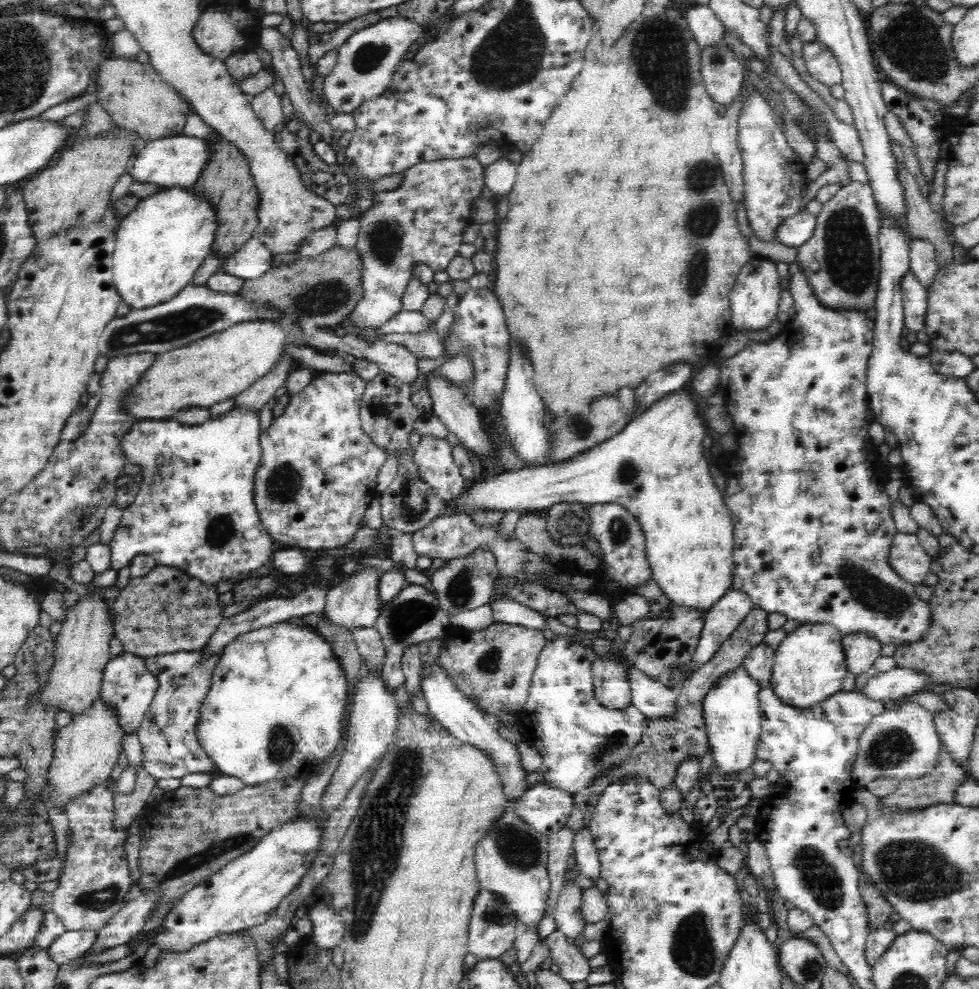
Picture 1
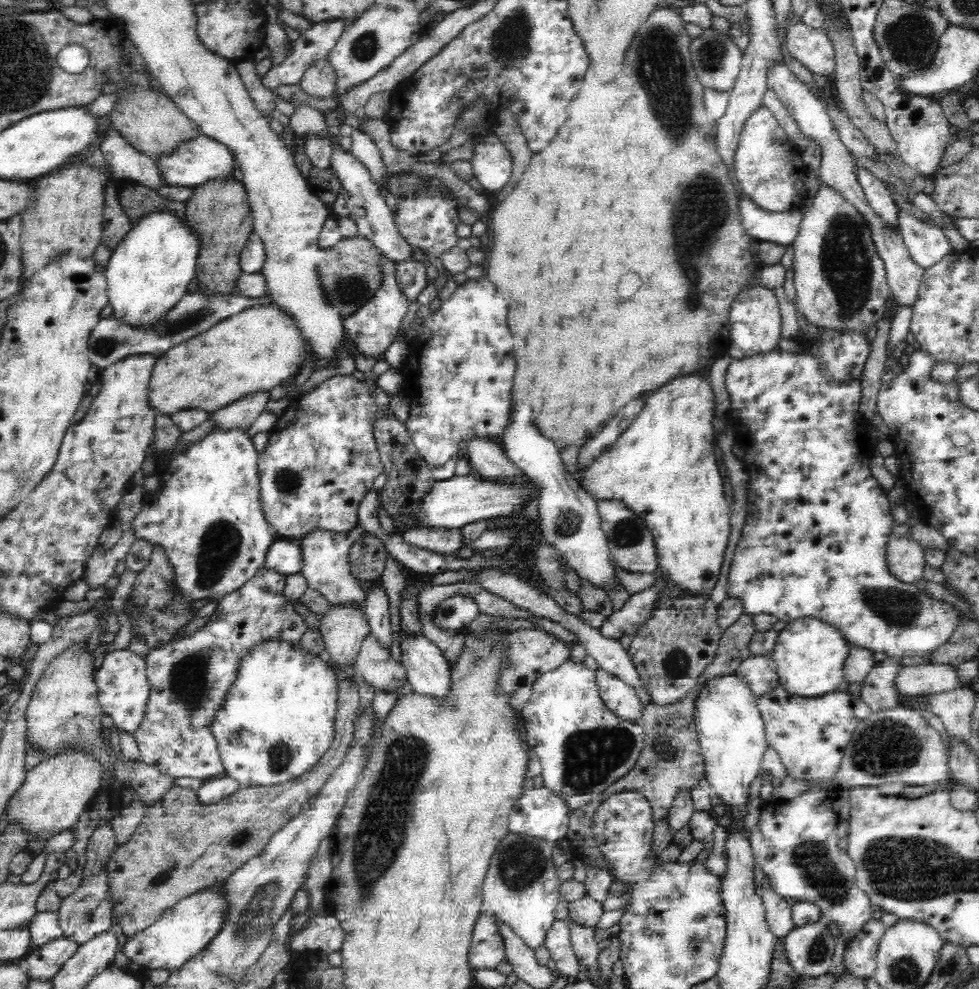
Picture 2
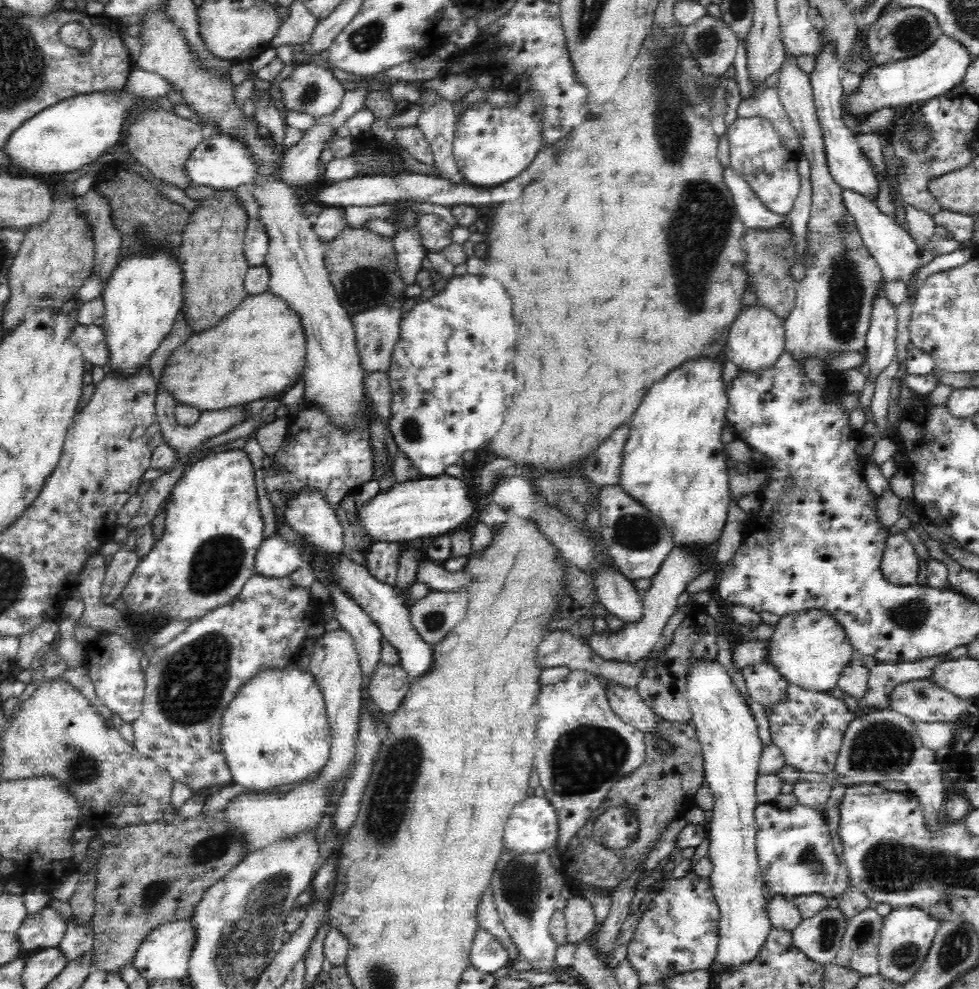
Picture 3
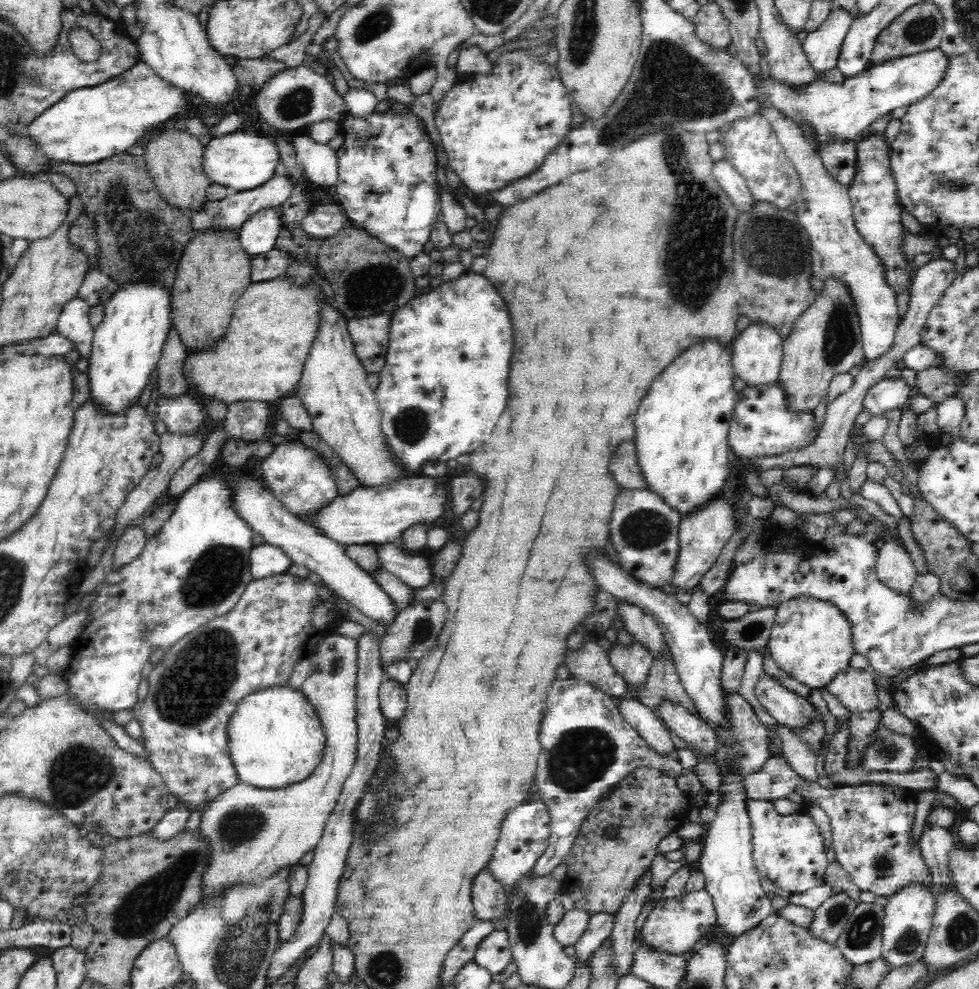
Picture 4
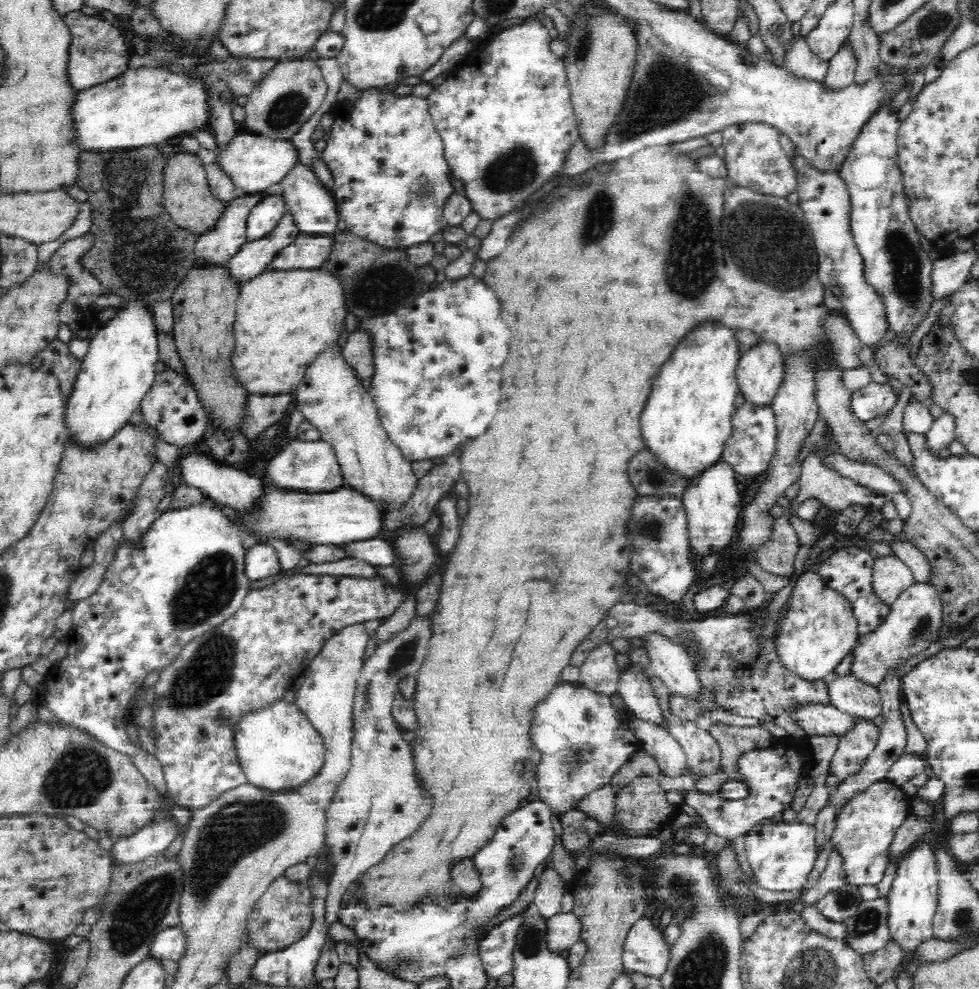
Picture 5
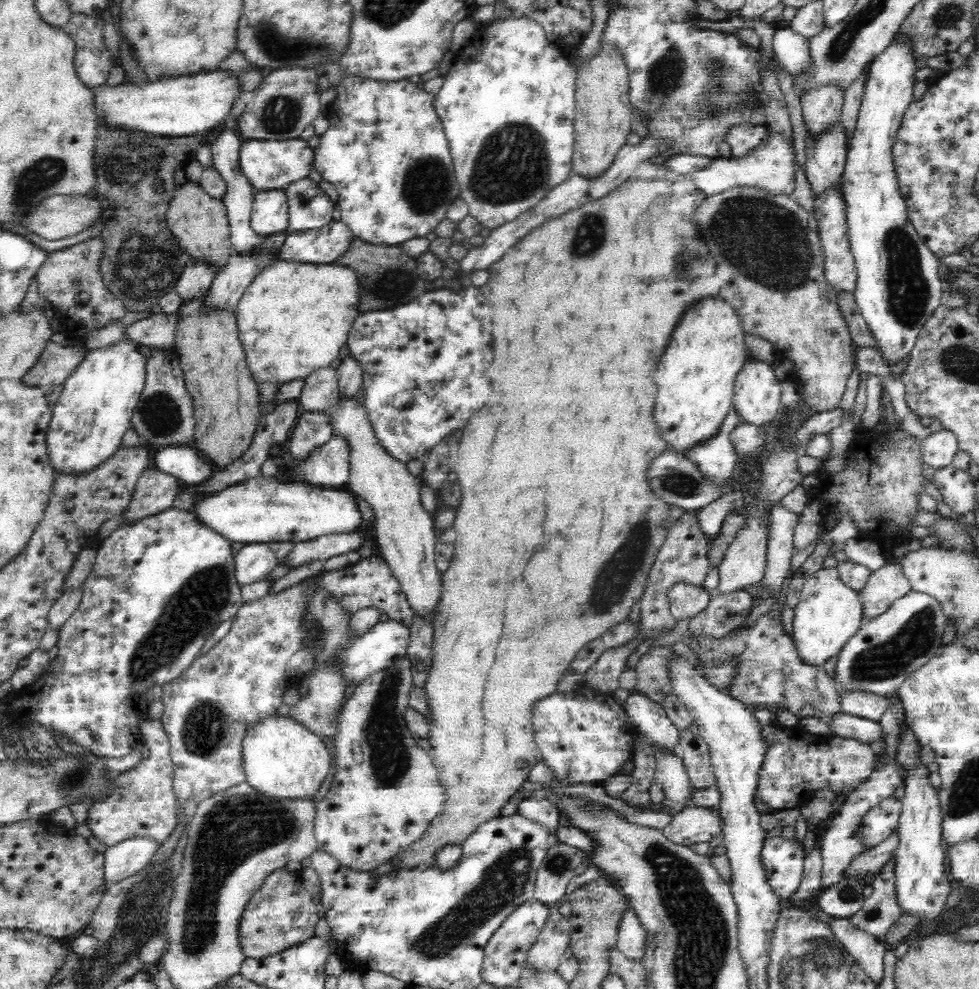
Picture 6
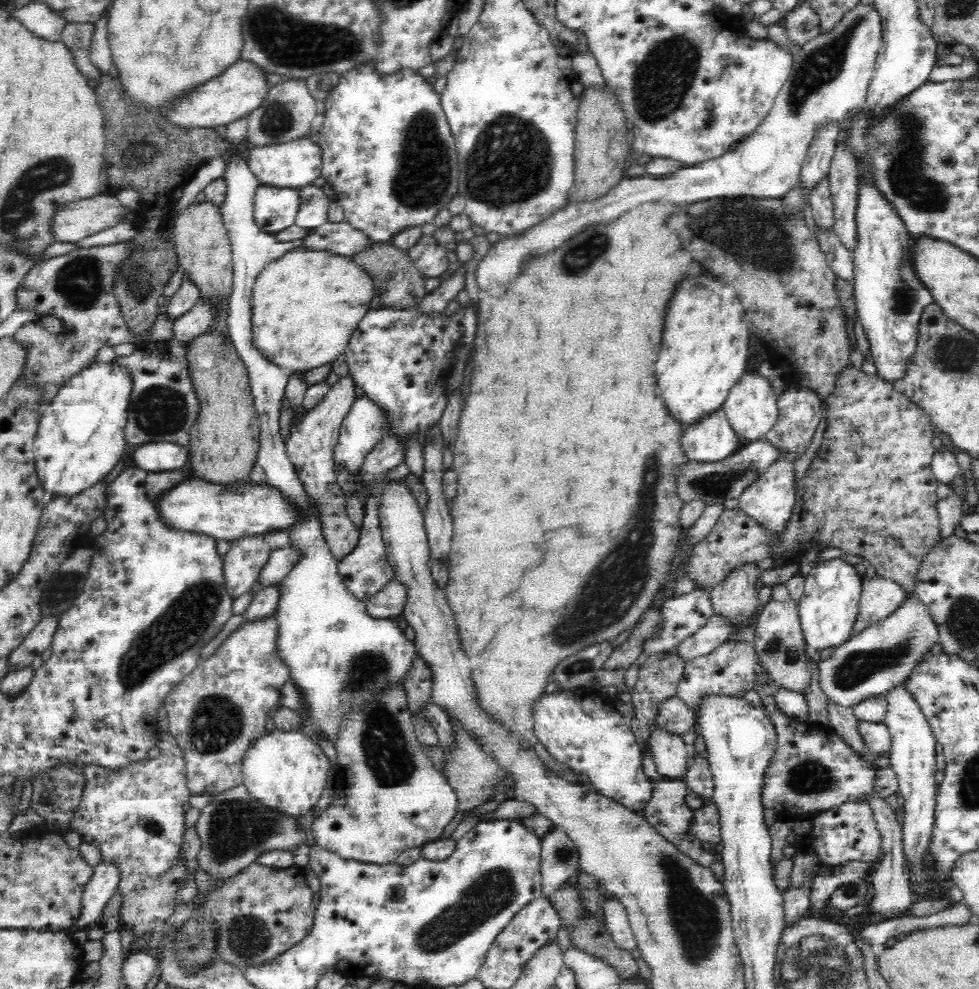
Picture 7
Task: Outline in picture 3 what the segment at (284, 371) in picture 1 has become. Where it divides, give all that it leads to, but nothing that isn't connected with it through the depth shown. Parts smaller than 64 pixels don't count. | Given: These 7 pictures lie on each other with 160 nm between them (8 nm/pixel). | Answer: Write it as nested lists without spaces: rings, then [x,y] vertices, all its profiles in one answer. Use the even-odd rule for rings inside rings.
[[[159,381],[156,384],[156,414],[165,441],[164,444],[174,451],[174,460],[180,460],[183,456],[189,456],[190,453],[194,454],[196,449],[208,443],[209,440],[227,432],[234,424],[240,424],[244,420],[242,406],[235,406],[227,409],[201,411],[196,424],[185,427],[176,422],[174,414],[177,404],[176,398],[168,390],[165,390],[163,384]]]

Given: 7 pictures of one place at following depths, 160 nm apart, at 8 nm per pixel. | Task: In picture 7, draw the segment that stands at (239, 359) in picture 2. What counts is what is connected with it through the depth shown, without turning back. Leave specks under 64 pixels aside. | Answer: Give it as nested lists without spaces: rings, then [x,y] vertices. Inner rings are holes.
[[[302,242],[295,243],[290,252],[267,264],[255,280],[252,295],[253,347],[270,363],[284,368],[290,374],[305,374],[320,366],[330,365],[340,354],[345,354],[358,323],[370,312],[374,288],[375,284],[368,273],[351,257],[314,251]]]

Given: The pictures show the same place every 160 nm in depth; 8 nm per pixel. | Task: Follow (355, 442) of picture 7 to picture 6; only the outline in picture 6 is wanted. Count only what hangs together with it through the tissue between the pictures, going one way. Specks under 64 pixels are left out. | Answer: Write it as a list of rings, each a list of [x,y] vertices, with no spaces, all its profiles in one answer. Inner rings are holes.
[[[340,436],[330,438],[322,448],[314,449],[292,476],[295,480],[308,480],[308,485],[324,486],[324,489],[345,490],[349,479],[349,445]]]

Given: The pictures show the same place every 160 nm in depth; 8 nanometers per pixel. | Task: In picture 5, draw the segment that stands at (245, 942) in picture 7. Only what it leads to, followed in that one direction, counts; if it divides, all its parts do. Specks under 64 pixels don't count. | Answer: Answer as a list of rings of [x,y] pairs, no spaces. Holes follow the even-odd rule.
[[[285,875],[278,876],[268,885],[251,912],[247,923],[247,940],[250,940],[260,953],[279,951],[306,936],[312,922],[310,891],[308,891],[307,883],[290,882]]]

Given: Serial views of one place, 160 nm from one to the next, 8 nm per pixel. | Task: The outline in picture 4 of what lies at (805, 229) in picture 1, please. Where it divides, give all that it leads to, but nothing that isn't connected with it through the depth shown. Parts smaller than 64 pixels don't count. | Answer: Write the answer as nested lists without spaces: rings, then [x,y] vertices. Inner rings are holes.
[[[726,159],[714,162],[713,177],[739,211],[748,212],[754,206],[755,198],[746,181]]]

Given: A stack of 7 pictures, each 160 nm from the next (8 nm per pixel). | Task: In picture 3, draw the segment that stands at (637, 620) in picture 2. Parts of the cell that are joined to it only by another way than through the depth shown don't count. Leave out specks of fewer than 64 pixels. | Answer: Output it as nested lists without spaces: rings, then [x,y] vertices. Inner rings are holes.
[[[674,545],[672,550],[668,553],[666,560],[664,560],[664,562],[661,564],[660,570],[657,572],[656,576],[654,576],[652,578],[652,586],[647,591],[645,591],[643,596],[641,597],[641,599],[643,600],[643,612],[642,612],[642,617],[640,618],[640,620],[636,621],[635,623],[625,624],[624,628],[618,632],[612,632],[612,631],[608,630],[605,633],[594,633],[594,635],[584,638],[584,641],[586,643],[588,643],[590,647],[592,647],[594,649],[594,652],[596,652],[596,654],[598,654],[598,656],[603,657],[604,660],[628,662],[628,663],[634,663],[634,664],[638,664],[640,662],[646,662],[646,660],[649,660],[649,658],[652,657],[652,653],[655,652],[655,648],[662,641],[661,632],[663,631],[664,626],[666,626],[666,623],[668,622],[668,618],[670,618],[670,616],[672,614],[674,614],[674,612],[676,612],[677,608],[679,607],[677,601],[678,601],[678,598],[680,598],[679,597],[680,594],[682,594],[684,591],[686,592],[687,586],[692,581],[694,581],[700,574],[702,574],[702,572],[704,571],[706,566],[710,565],[711,563],[712,563],[711,561],[709,561],[709,563],[707,563],[707,565],[702,563],[701,562],[701,555],[697,554],[696,551],[685,550],[685,547],[676,547]]]

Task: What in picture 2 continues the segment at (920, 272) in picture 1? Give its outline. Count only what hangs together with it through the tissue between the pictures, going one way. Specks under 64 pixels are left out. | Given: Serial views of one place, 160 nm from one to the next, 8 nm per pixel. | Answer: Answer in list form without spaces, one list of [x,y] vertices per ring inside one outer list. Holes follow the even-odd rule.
[[[899,209],[898,225],[903,241],[918,266],[930,267],[953,252],[944,231],[936,224],[919,221]]]

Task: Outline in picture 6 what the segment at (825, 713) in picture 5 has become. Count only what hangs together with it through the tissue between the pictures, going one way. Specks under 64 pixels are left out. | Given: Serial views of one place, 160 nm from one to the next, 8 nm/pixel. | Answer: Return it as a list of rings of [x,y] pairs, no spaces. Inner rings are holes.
[[[846,713],[834,715],[826,721],[830,724],[832,734],[842,738],[853,738],[869,745],[882,740],[882,726],[879,722],[850,716]]]

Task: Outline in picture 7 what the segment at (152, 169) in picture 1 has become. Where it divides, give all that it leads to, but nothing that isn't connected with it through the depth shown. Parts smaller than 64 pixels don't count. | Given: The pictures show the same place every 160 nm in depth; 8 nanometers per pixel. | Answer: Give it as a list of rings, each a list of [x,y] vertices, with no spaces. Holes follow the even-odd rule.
[[[308,137],[299,138],[282,144],[255,146],[248,154],[249,169],[261,184],[272,187],[299,189],[312,185],[321,176],[322,151],[319,144]]]

